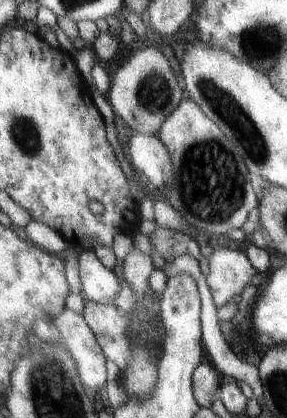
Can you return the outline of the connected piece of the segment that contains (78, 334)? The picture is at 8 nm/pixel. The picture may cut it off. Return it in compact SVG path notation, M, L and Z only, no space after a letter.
M67 308L65 312L62 312L54 320L54 323L57 325L68 351L76 360L78 372L84 384L97 391L99 388L103 388L107 384L107 366L105 366L105 362L107 362L108 358L105 356L95 333L91 330L84 315Z

